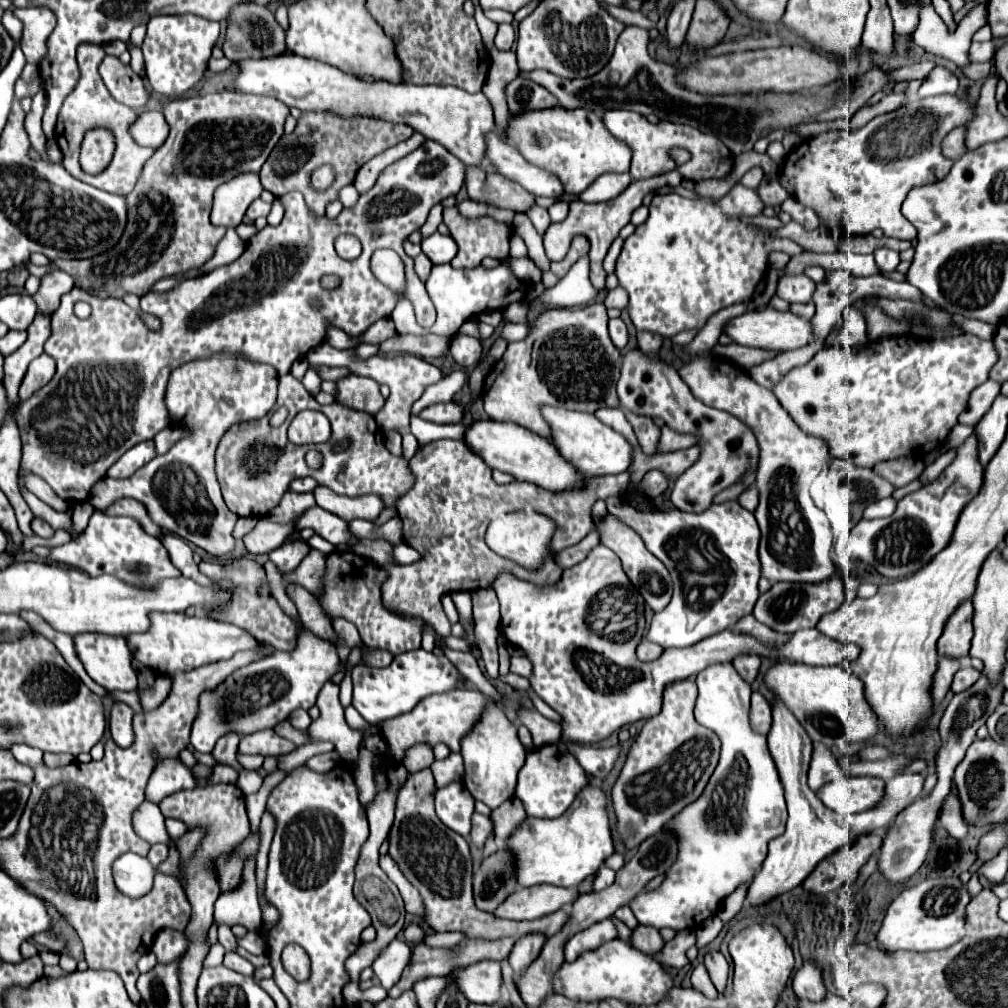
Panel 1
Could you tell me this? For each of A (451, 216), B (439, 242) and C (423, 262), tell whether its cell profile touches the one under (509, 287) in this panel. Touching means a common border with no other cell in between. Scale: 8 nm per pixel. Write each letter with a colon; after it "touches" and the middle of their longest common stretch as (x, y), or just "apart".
A: touches (464, 268)
B: touches (441, 263)
C: touches (429, 273)

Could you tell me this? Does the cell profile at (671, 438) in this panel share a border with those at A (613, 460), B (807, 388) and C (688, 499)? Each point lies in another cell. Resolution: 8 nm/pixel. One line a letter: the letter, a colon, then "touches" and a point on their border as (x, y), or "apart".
A: apart
B: apart
C: touches (683, 433)

